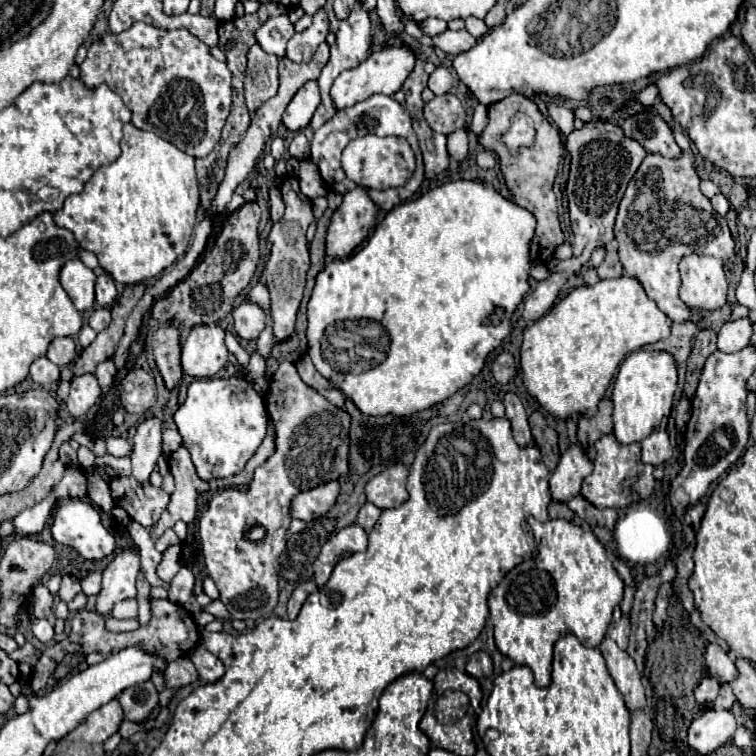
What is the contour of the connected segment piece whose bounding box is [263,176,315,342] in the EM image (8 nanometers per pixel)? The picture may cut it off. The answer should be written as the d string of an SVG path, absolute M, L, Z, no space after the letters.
M287 176L281 186L283 200L285 200L285 216L273 224L269 232L269 242L271 242L271 256L269 262L265 264L265 280L267 288L271 292L271 316L273 316L273 334L275 338L287 340L293 334L295 326L295 316L299 302L303 298L303 288L305 288L305 274L309 270L309 248L307 248L307 238L305 232L309 224L315 220L311 214L311 200L303 196L299 190L299 182L295 176Z

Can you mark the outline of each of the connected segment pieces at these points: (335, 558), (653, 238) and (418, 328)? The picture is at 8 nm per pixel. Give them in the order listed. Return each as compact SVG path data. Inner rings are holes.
M351 524L339 530L331 540L325 542L319 558L313 564L315 584L319 588L325 586L339 560L343 560L353 552L365 552L365 550L367 550L367 532L359 524Z
M681 152L679 158L649 154L643 160L619 204L615 238L619 242L623 270L643 284L647 296L657 302L659 310L663 310L671 322L687 322L693 318L691 308L679 298L679 260L697 252L721 258L726 264L735 248L727 220L717 214L709 198L701 194L699 174L687 152Z
M457 180L449 182L441 188L433 188L427 194L419 196L417 200L403 202L395 206L391 212L387 212L385 220L381 220L371 234L369 242L355 252L353 256L345 260L333 260L329 262L315 278L315 288L307 304L307 346L309 356L323 378L327 378L335 388L339 388L347 398L353 400L353 404L365 414L365 416L383 416L383 414L395 414L395 416L413 416L415 412L427 410L445 398L453 396L459 388L469 384L483 368L485 358L489 352L493 352L509 334L511 330L511 314L523 300L525 292L529 290L529 242L533 238L535 230L535 218L525 208L517 206L511 200L505 200L501 194L495 192L495 188L489 182L479 180Z

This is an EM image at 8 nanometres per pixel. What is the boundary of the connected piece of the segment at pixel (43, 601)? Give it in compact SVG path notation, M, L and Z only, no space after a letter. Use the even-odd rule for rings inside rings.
M37 584L33 589L33 602L34 615L36 618L47 618L53 612L53 596L47 587L43 584Z

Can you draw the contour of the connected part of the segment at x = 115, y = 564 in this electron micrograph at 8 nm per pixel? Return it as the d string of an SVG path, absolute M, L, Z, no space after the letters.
M137 546L117 552L113 562L103 570L103 590L97 596L97 612L107 618L113 604L137 598L137 588L135 588L137 574L139 574Z

